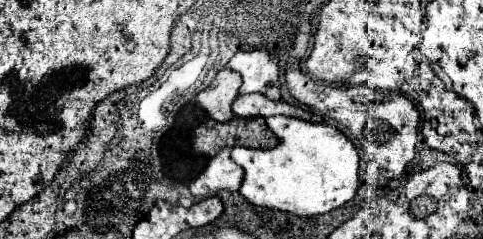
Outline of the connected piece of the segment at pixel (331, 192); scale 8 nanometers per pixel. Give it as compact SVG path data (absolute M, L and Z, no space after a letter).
M271 116L267 126L279 138L275 148L251 150L235 146L231 150L233 162L245 170L239 194L249 204L311 218L327 214L355 196L359 184L357 150L343 132L329 124L311 124L289 116Z

